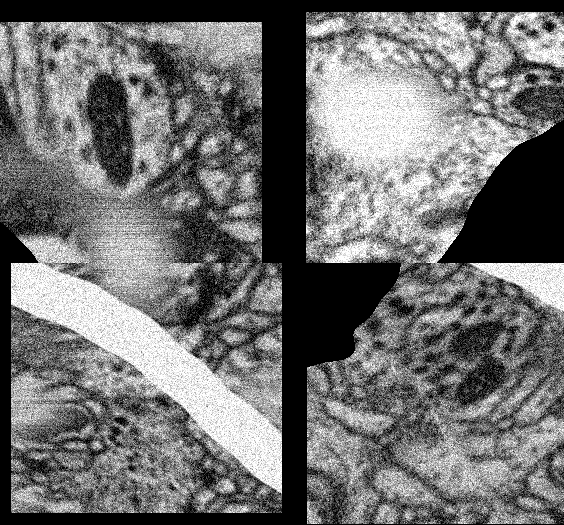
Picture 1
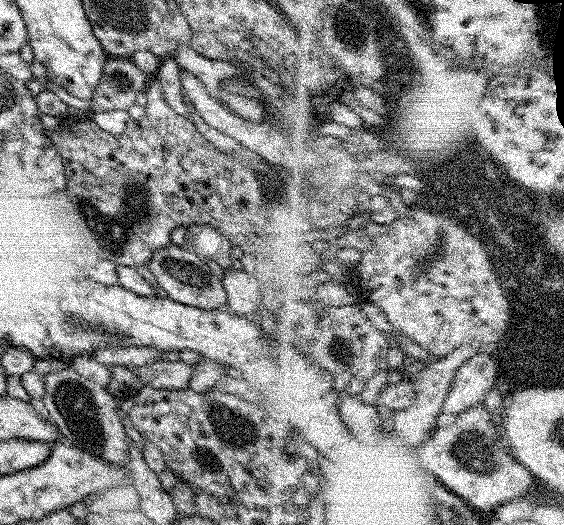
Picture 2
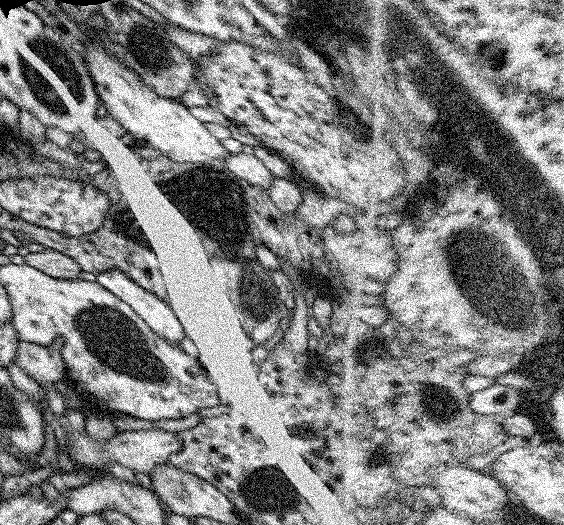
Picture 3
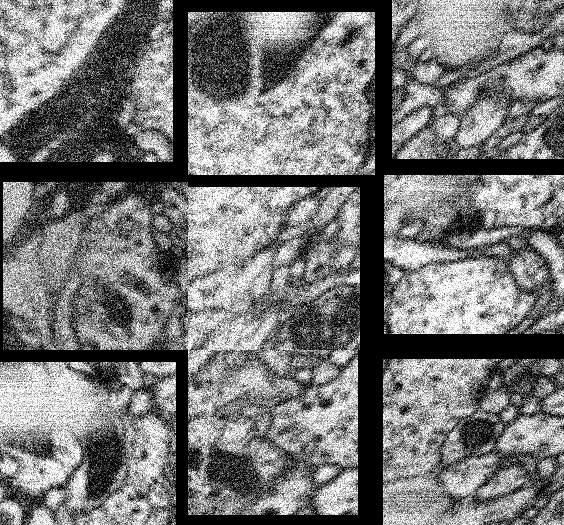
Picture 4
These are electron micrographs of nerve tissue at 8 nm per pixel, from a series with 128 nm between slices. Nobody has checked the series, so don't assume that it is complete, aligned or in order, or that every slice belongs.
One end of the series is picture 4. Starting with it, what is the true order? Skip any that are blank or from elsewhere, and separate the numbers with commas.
4, 1, 2, 3

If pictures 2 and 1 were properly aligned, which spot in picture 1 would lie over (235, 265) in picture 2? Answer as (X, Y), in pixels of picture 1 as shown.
(38, 454)

